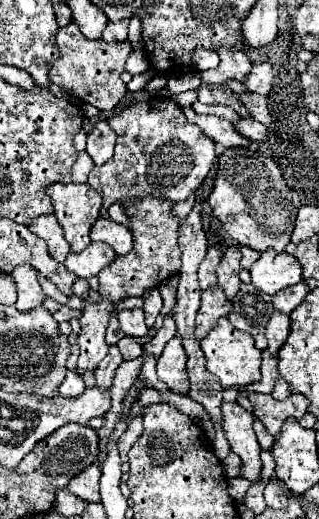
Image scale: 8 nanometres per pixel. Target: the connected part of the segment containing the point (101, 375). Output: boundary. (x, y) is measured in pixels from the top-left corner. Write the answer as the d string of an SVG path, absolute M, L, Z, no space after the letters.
M109 345L107 357L105 357L105 359L99 363L99 367L95 369L95 379L97 379L97 385L99 385L99 387L103 387L103 389L111 387L113 377L115 377L115 369L121 365L121 361L123 361L123 357L121 357L117 345Z

